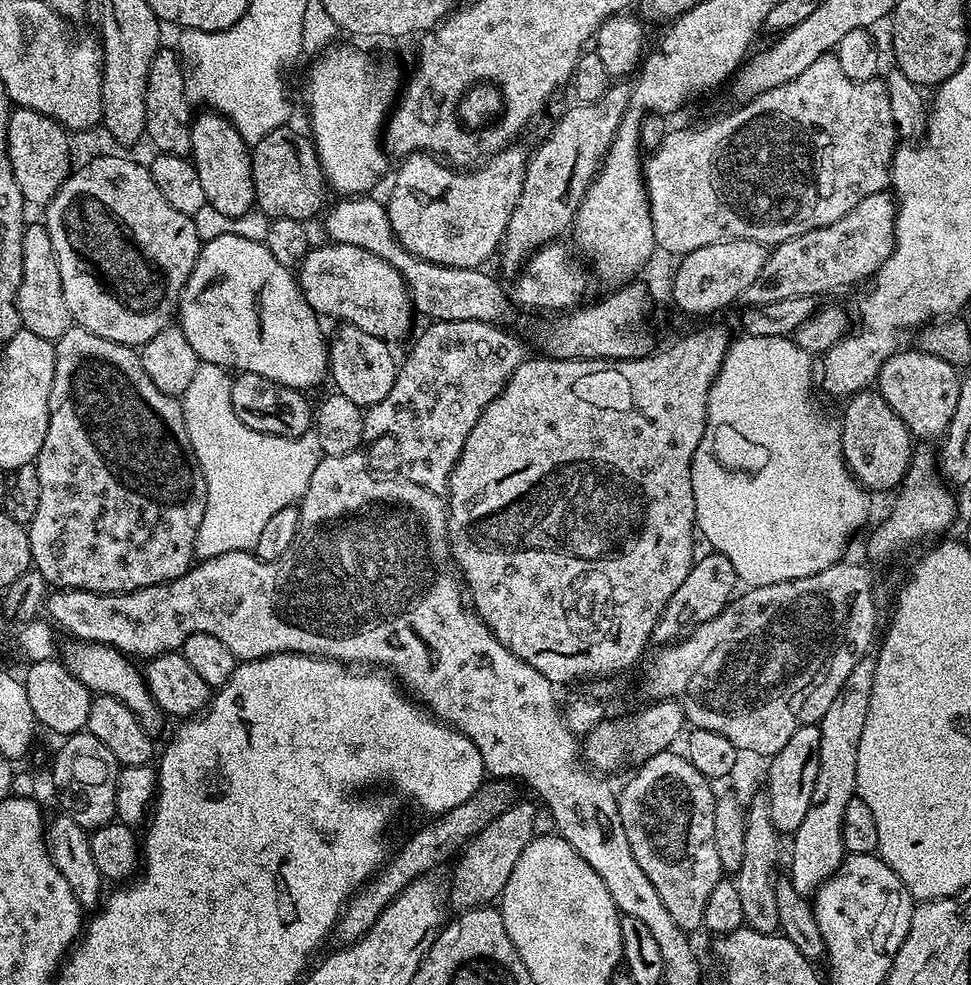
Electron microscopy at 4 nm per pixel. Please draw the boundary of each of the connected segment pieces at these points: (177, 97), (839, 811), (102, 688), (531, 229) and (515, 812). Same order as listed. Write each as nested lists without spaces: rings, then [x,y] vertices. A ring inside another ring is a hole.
[[[161,47],[154,54],[154,62],[150,62],[150,74],[146,74],[146,133],[147,143],[156,147],[160,154],[174,154],[175,156],[191,157],[192,154],[192,121],[194,119],[193,105],[188,103],[188,95],[184,89],[184,65],[179,55],[173,49]]]
[[[869,654],[850,670],[850,678],[842,682],[842,690],[830,702],[830,710],[822,714],[818,725],[820,741],[818,742],[818,779],[814,782],[814,795],[810,797],[810,810],[806,810],[806,818],[802,818],[802,826],[791,837],[792,840],[792,875],[790,881],[798,895],[811,897],[820,885],[826,883],[835,872],[840,871],[840,863],[844,861],[844,819],[846,806],[856,796],[858,782],[858,742],[862,742],[862,729],[866,727],[866,714],[870,714],[870,694],[874,694],[874,674],[876,673],[875,655]]]
[[[73,639],[68,643],[72,644],[66,645],[65,648],[63,645],[62,648],[62,662],[70,670],[70,674],[74,674],[78,678],[78,682],[82,682],[82,686],[86,686],[89,692],[101,696],[113,696],[114,698],[118,698],[118,702],[126,702],[126,706],[130,706],[130,710],[134,710],[134,714],[140,719],[144,729],[149,734],[156,734],[156,731],[160,728],[162,713],[152,702],[152,695],[148,693],[148,684],[144,680],[143,671],[139,667],[136,669],[131,664],[133,661],[125,653],[118,651],[113,645],[95,644],[89,640],[78,639]]]
[[[628,82],[609,83],[606,94],[598,98],[598,102],[589,104],[573,103],[573,108],[568,108],[560,116],[560,121],[552,128],[552,133],[537,146],[528,157],[526,174],[522,182],[522,194],[518,194],[518,202],[510,214],[510,222],[506,226],[504,242],[498,249],[498,261],[511,274],[519,273],[524,266],[524,261],[529,255],[542,247],[560,238],[560,235],[567,233],[571,229],[573,220],[576,219],[576,211],[582,202],[582,198],[589,185],[592,184],[593,177],[602,163],[602,157],[608,152],[608,146],[626,110],[630,106],[632,97],[632,84]]]
[[[517,802],[511,808],[507,808],[498,818],[494,818],[494,822],[490,822],[490,826],[486,826],[475,836],[473,840],[469,840],[459,853],[458,861],[460,865],[453,870],[450,875],[450,887],[448,889],[448,904],[456,907],[456,910],[467,910],[469,908],[483,908],[491,905],[504,892],[506,882],[510,882],[510,874],[514,870],[514,862],[518,862],[518,857],[522,855],[522,850],[526,850],[526,846],[531,842],[534,835],[534,814],[537,805],[523,804]]]

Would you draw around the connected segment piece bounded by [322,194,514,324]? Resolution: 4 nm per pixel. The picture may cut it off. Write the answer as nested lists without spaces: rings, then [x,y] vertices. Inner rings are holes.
[[[375,195],[346,196],[337,199],[337,204],[323,213],[324,232],[333,244],[349,244],[362,246],[362,250],[370,250],[370,254],[378,254],[382,262],[390,262],[394,270],[404,279],[408,293],[412,299],[412,307],[432,322],[455,322],[470,324],[486,322],[500,324],[514,311],[509,293],[483,267],[455,268],[442,266],[434,262],[426,262],[398,242],[392,233],[387,207],[375,200]]]

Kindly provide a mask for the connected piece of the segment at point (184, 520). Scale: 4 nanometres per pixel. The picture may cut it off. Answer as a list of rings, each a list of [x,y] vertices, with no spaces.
[[[79,326],[68,328],[66,334],[62,334],[62,338],[55,341],[55,346],[56,361],[54,382],[50,386],[46,442],[42,442],[42,450],[34,461],[42,490],[38,497],[38,510],[31,524],[27,525],[32,568],[40,572],[53,589],[77,588],[97,596],[119,596],[134,590],[154,588],[186,574],[194,567],[198,526],[202,526],[208,499],[206,478],[200,469],[194,446],[190,446],[190,434],[186,434],[186,418],[182,414],[179,399],[162,394],[162,390],[158,390],[154,382],[150,382],[146,370],[142,370],[140,353],[135,347],[98,338],[98,334]]]

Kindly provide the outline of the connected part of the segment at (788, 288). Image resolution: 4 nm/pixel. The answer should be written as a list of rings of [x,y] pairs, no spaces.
[[[887,191],[870,194],[870,198],[862,198],[850,214],[842,214],[838,222],[830,222],[830,226],[822,226],[818,230],[810,230],[806,234],[798,234],[798,238],[790,238],[786,242],[775,245],[766,258],[766,266],[762,266],[762,274],[746,286],[742,300],[745,305],[778,302],[782,298],[795,296],[815,296],[822,298],[826,292],[836,292],[839,288],[848,288],[859,280],[875,277],[876,271],[890,258],[892,246],[896,238],[896,201]]]

